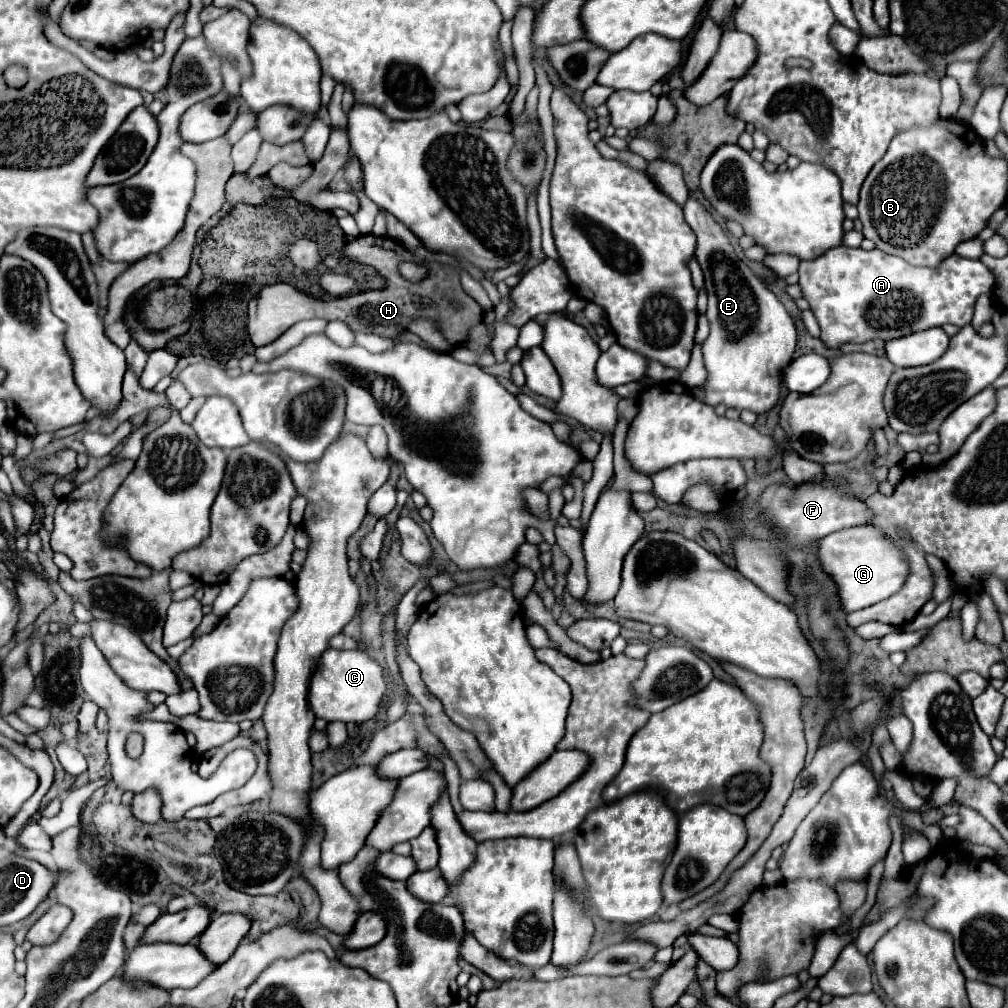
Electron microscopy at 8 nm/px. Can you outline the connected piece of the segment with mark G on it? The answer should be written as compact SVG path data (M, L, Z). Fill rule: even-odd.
M872 524L844 528L822 538L820 562L838 584L842 608L846 614L886 600L888 596L896 594L908 578L908 560L904 558L902 548L898 548Z

